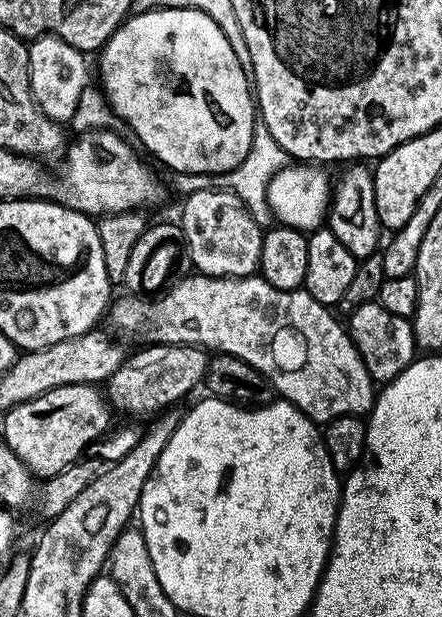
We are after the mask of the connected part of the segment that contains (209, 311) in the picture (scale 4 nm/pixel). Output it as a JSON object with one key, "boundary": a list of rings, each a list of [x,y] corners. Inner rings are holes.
{"boundary":[[[188,275],[154,299],[144,299],[139,295],[122,296],[116,296],[109,305],[109,321],[111,317],[112,327],[121,336],[136,337],[139,343],[156,345],[198,345],[208,351],[216,349],[222,355],[241,359],[256,369],[282,400],[296,405],[316,423],[326,423],[334,417],[370,414],[375,403],[376,382],[371,380],[357,347],[351,342],[350,332],[344,326],[342,329],[340,318],[328,306],[313,299],[306,288],[281,291],[258,275]]]}

